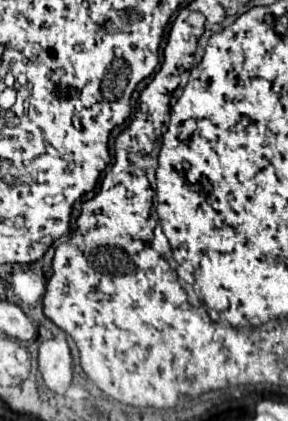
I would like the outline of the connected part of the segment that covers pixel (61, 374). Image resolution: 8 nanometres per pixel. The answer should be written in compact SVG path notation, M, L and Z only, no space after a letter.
M64 338L44 340L38 348L38 370L46 382L46 386L56 392L64 394L72 382L72 352Z

